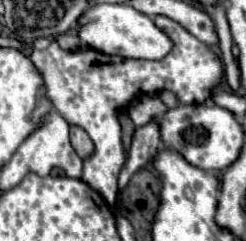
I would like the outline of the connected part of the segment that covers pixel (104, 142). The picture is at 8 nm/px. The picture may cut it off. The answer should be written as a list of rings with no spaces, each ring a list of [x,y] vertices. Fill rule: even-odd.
[[[155,16],[153,22],[173,42],[171,52],[163,60],[133,60],[121,56],[101,58],[95,56],[95,50],[85,48],[69,52],[63,50],[57,40],[53,40],[49,48],[33,50],[31,54],[33,64],[45,76],[47,96],[55,110],[67,124],[83,128],[95,142],[95,154],[83,162],[83,180],[95,188],[109,206],[117,202],[117,176],[125,164],[119,110],[141,94],[157,94],[161,90],[173,92],[181,104],[203,104],[211,98],[215,86],[219,86],[223,78],[223,62],[207,44],[165,16]]]

